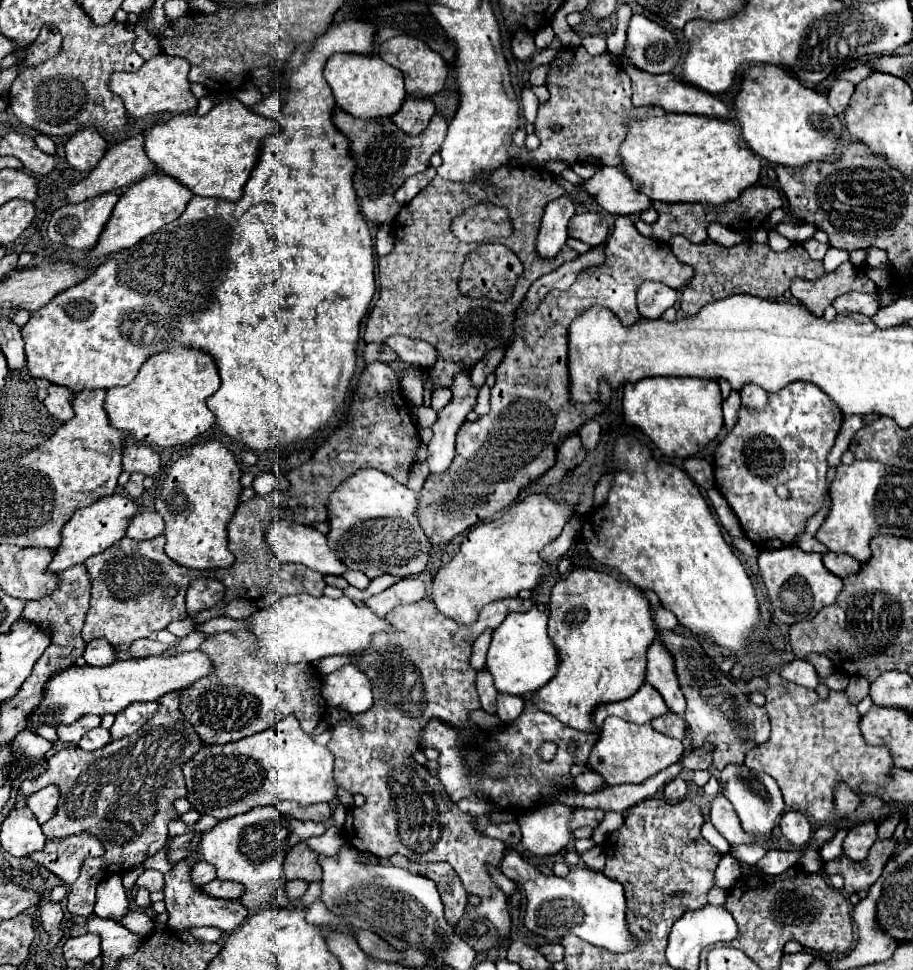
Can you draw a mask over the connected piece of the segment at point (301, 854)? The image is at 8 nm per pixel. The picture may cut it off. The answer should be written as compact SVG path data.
M306 840L298 842L296 848L286 856L284 862L284 876L288 880L294 878L304 878L308 882L316 882L322 878L322 868L320 868L320 854L312 850Z

